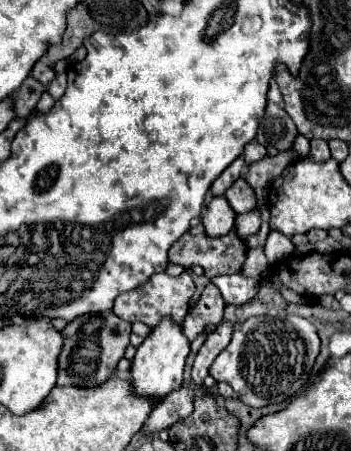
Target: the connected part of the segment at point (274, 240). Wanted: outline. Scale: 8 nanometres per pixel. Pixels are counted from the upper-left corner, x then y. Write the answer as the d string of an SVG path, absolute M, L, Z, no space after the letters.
M270 232L268 234L266 246L264 246L264 254L266 254L270 264L286 260L292 250L294 250L294 246L292 246L292 242L286 236L282 236L280 232Z

